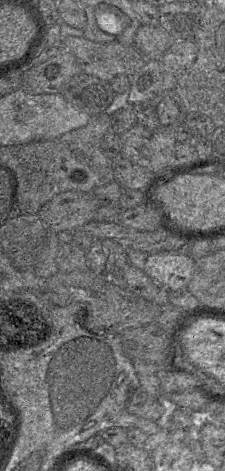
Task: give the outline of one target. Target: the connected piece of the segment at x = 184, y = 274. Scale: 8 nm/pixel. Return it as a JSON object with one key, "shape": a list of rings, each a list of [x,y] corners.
{"shape":[[[160,251],[148,254],[143,271],[168,291],[186,290],[194,273],[194,259]]]}

